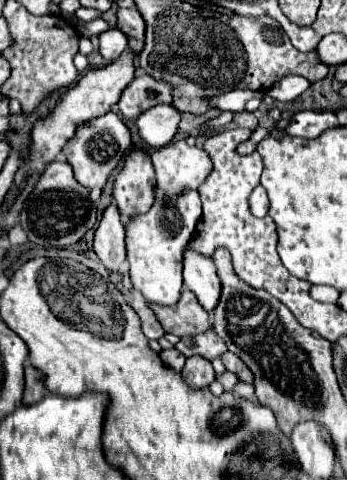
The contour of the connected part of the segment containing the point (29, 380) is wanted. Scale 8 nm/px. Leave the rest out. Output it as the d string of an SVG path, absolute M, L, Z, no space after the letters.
M26 364L24 368L24 396L22 396L22 404L36 404L46 396L46 388L44 388L44 376L34 370L34 366Z

